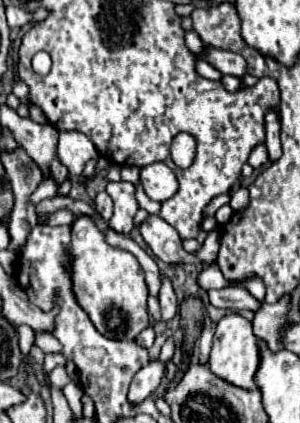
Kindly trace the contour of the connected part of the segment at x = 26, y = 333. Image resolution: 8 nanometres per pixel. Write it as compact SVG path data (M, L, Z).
M19 326L19 328L17 328L17 332L19 332L21 352L27 356L27 354L29 354L29 350L31 350L31 346L33 346L33 342L35 342L35 332L33 332L29 326Z

